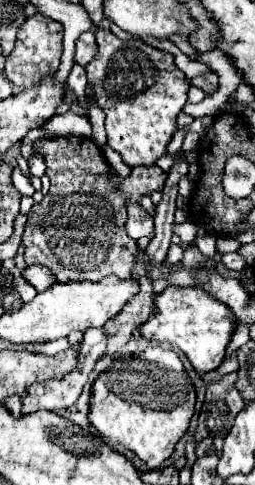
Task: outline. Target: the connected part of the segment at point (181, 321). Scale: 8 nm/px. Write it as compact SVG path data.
M171 285L155 297L155 307L157 311L139 329L147 341L177 345L199 373L211 373L223 363L225 349L231 343L237 325L229 305L209 297L209 293L201 287Z

